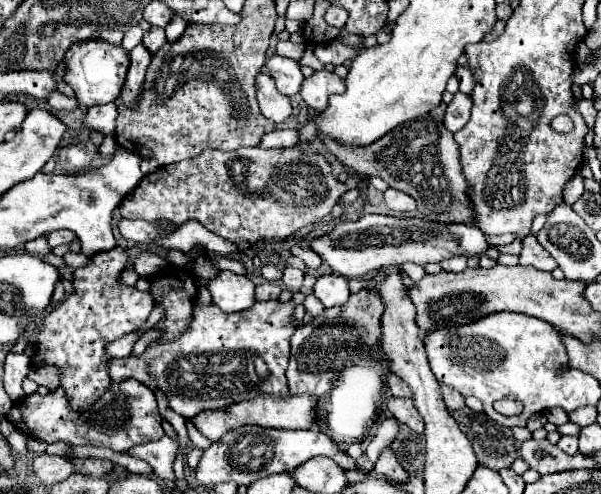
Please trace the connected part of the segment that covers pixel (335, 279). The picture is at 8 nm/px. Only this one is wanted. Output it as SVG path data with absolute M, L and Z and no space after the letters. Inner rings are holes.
M323 275L317 279L313 287L315 297L325 305L325 307L335 307L335 305L345 305L349 299L349 287L347 287L347 277L341 275Z

